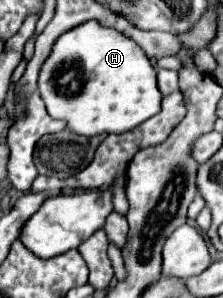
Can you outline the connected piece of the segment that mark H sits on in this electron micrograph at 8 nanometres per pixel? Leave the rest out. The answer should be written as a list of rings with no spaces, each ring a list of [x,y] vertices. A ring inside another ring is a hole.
[[[87,21],[57,39],[39,73],[39,91],[53,119],[65,119],[77,135],[125,133],[161,111],[157,71],[145,51],[129,37]],[[61,77],[73,77],[71,91],[61,87]]]

